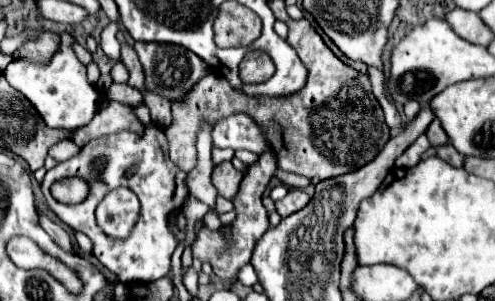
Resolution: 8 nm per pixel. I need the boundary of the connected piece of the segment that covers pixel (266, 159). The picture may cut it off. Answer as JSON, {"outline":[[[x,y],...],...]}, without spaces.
{"outline":[[[265,151],[259,155],[259,161],[255,161],[247,171],[245,171],[243,181],[241,181],[241,189],[237,193],[237,197],[233,199],[237,217],[231,223],[231,227],[221,227],[217,231],[211,231],[207,225],[201,227],[201,231],[197,233],[195,243],[191,245],[193,251],[193,259],[199,259],[201,263],[211,263],[215,275],[223,281],[237,281],[237,273],[243,265],[249,263],[253,247],[257,243],[257,239],[269,229],[269,219],[267,219],[267,211],[261,205],[261,195],[267,187],[275,172],[277,171],[277,159],[271,151]]]}

